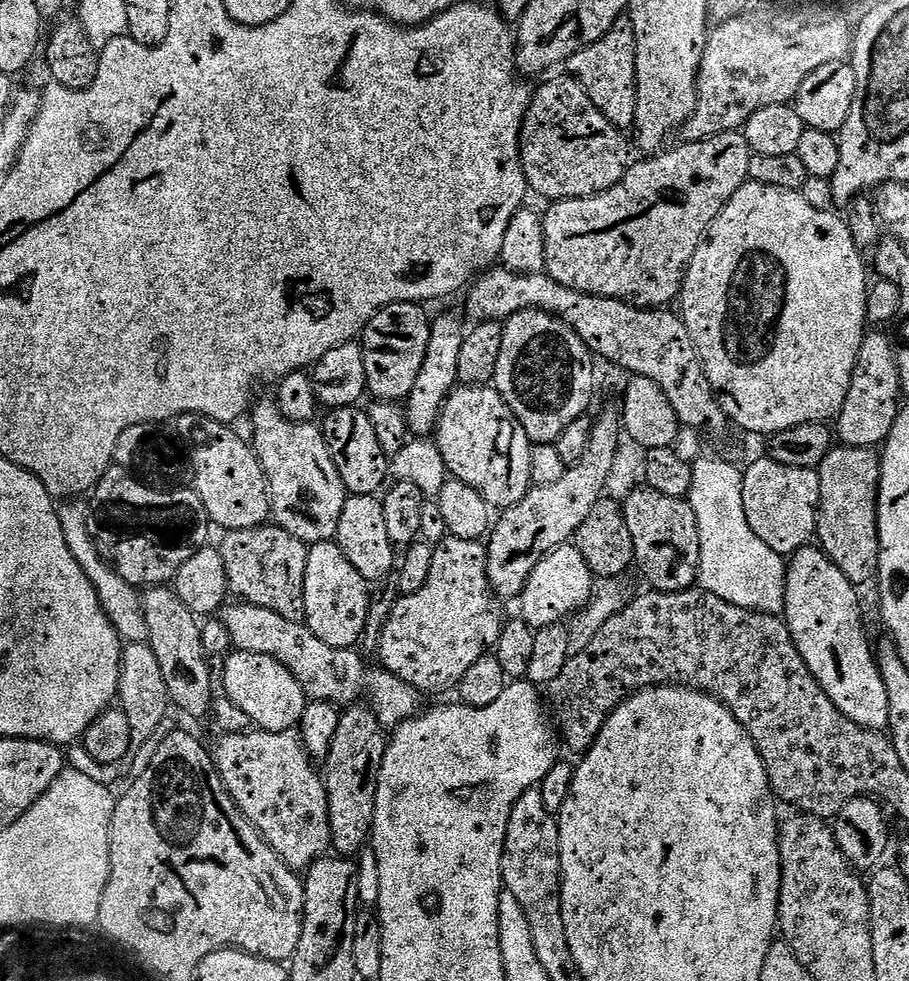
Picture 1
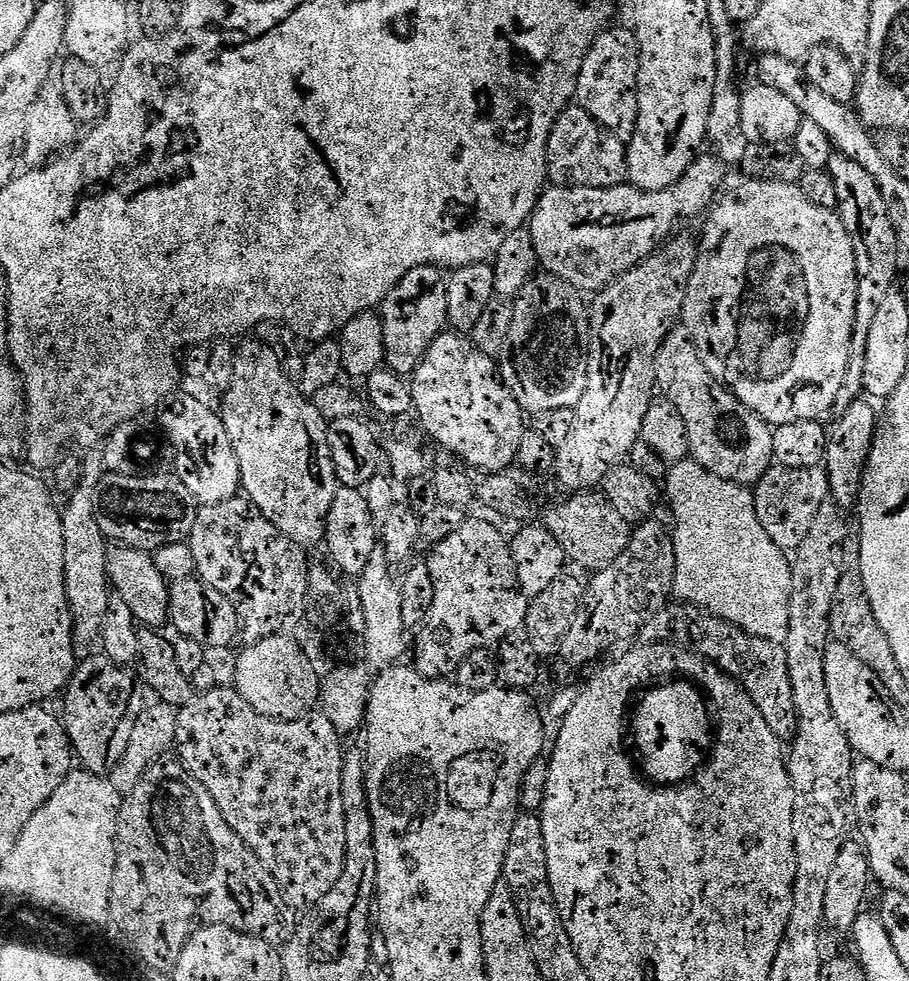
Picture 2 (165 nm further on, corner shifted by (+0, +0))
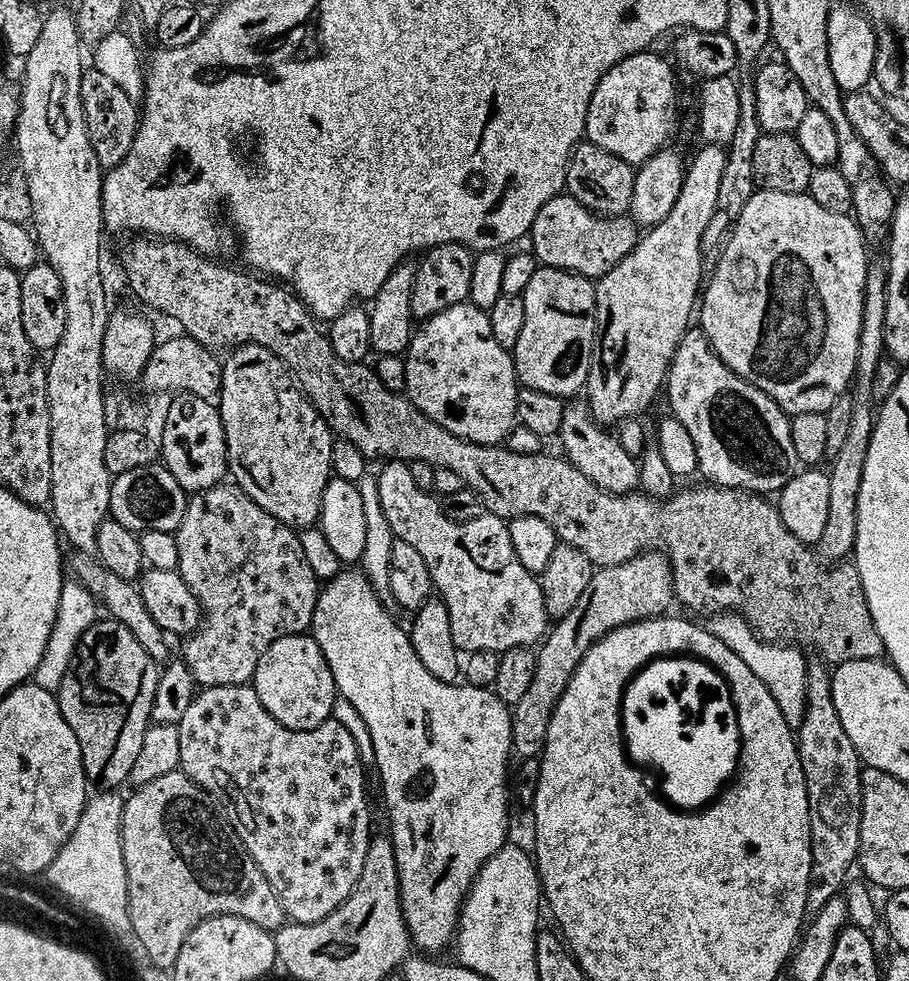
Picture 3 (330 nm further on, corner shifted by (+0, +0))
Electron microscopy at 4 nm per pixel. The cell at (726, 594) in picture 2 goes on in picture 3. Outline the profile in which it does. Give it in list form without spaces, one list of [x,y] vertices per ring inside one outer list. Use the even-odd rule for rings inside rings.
[[[724,614],[711,617],[709,620],[711,621],[707,621],[704,626],[707,631],[729,647],[734,654],[738,654],[738,658],[742,659],[742,662],[745,662],[746,666],[757,675],[758,680],[770,690],[788,724],[793,728],[799,727],[807,704],[808,662],[801,660],[790,648],[783,648],[773,642],[760,639],[742,616]]]

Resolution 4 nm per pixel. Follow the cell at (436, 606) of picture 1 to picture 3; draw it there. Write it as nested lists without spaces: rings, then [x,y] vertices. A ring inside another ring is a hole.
[[[388,462],[381,468],[378,481],[382,510],[395,539],[420,549],[431,583],[449,608],[453,640],[459,651],[503,654],[512,648],[539,645],[550,631],[544,591],[540,580],[516,553],[509,525],[491,514],[464,523],[452,520],[440,513],[441,501],[428,488],[420,488],[407,463]]]

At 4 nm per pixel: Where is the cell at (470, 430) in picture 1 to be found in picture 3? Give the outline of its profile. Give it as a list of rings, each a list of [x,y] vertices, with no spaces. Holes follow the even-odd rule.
[[[471,302],[458,304],[452,308],[448,308],[445,312],[440,312],[436,316],[423,321],[424,329],[417,331],[412,338],[412,345],[406,350],[406,363],[408,371],[408,383],[406,395],[409,400],[415,404],[420,412],[425,412],[434,422],[438,422],[438,426],[442,426],[446,430],[450,430],[450,434],[454,434],[463,440],[469,440],[475,444],[487,444],[489,446],[500,446],[505,443],[504,439],[512,432],[512,427],[517,427],[518,421],[516,411],[518,410],[518,394],[520,388],[516,379],[516,361],[513,353],[509,349],[504,348],[494,338],[492,327],[490,326],[490,318],[485,309],[476,307]]]

